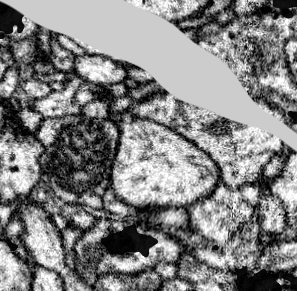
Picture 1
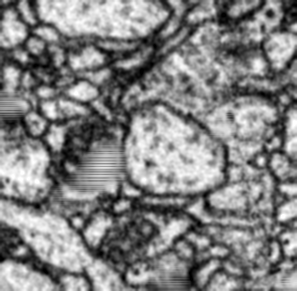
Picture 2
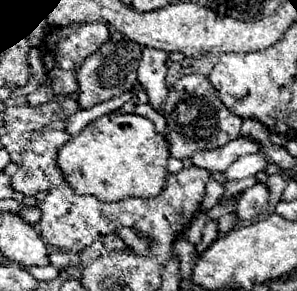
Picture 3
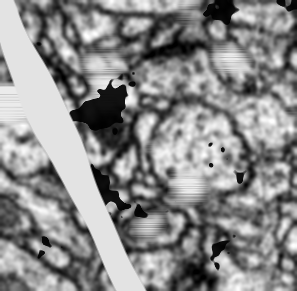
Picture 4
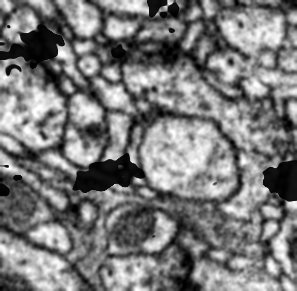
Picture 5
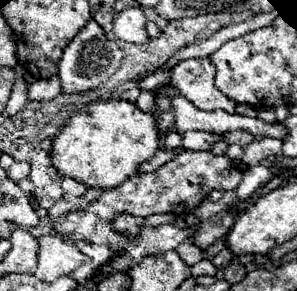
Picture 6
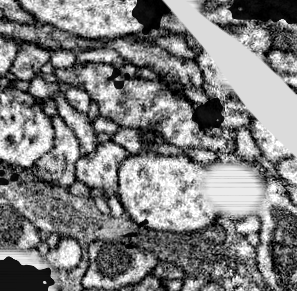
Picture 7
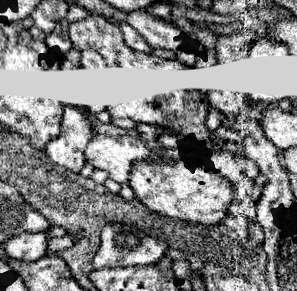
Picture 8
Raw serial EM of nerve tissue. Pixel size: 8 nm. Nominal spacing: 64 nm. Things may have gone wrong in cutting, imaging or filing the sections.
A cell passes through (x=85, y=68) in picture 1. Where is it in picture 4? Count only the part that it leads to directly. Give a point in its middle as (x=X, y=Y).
(x=90, y=25)

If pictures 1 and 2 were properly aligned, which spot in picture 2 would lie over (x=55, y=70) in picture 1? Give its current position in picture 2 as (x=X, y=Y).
(x=50, y=68)

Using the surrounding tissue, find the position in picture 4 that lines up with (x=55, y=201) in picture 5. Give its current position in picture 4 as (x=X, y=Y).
(x=47, y=212)

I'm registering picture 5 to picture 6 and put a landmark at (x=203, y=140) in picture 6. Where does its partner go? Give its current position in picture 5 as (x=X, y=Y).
(x=120, y=95)

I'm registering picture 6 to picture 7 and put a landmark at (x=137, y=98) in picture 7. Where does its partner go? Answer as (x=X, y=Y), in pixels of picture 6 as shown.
(x=190, y=182)

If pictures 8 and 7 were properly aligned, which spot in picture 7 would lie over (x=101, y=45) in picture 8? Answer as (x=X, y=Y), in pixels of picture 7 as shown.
(x=86, y=84)

